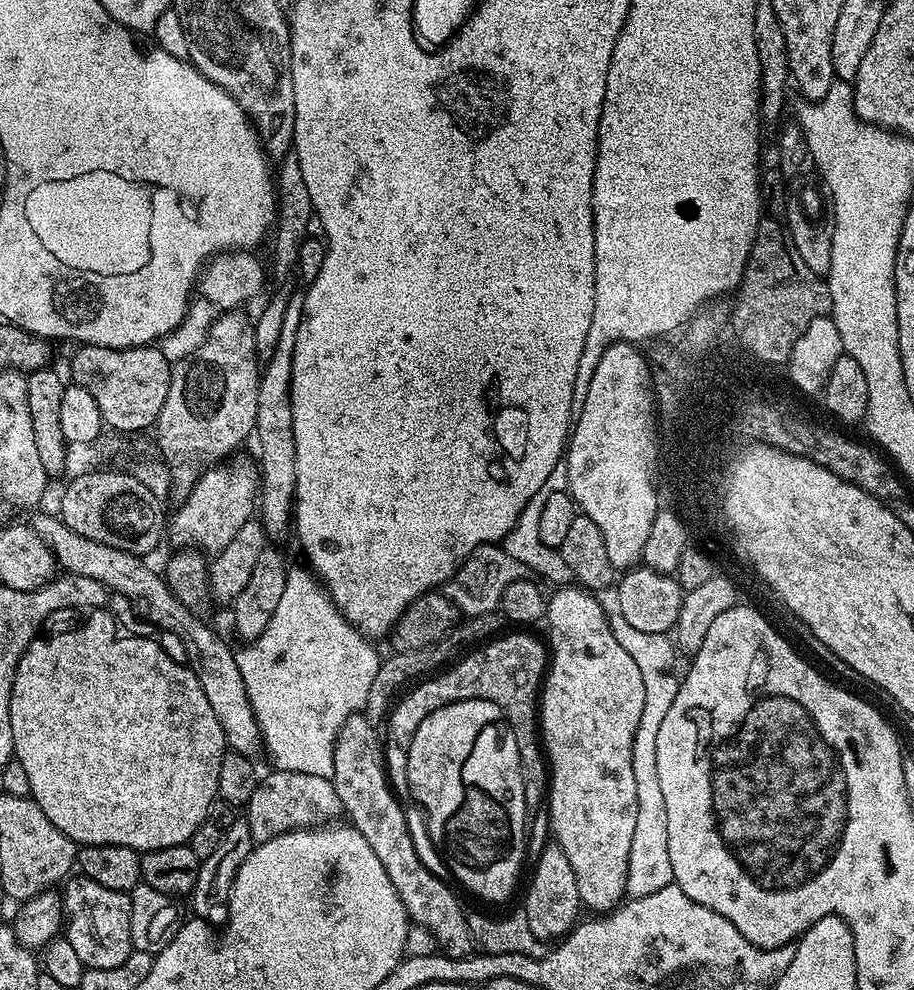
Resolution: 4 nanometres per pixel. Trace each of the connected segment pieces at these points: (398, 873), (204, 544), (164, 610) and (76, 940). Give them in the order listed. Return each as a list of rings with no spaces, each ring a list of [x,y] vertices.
[[[353,714],[342,722],[334,746],[334,774],[330,779],[340,799],[343,815],[370,842],[374,854],[378,854],[409,917],[425,928],[423,931],[433,937],[443,955],[454,958],[469,955],[474,943],[468,931],[465,909],[460,909],[455,894],[420,861],[420,852],[412,841],[404,808],[392,793],[394,788],[386,771],[382,740],[380,744],[375,726],[364,714]]]
[[[236,462],[230,465],[228,468],[216,468],[216,467],[220,467],[220,466],[211,467],[214,469],[211,470],[210,468],[200,473],[200,478],[194,484],[192,488],[192,492],[179,505],[178,508],[180,509],[177,510],[176,517],[174,517],[173,520],[171,517],[170,540],[172,536],[173,542],[177,544],[175,545],[177,549],[199,550],[205,554],[217,554],[220,551],[222,551],[222,549],[225,548],[226,546],[230,546],[230,542],[234,542],[234,534],[238,534],[238,530],[242,530],[242,526],[246,526],[246,522],[248,520],[253,519],[254,513],[257,511],[257,508],[258,508],[258,476],[257,476],[257,473],[255,472],[255,469],[253,468],[253,465],[251,468],[251,466],[246,462]]]
[[[37,511],[35,513],[37,516],[30,520],[30,527],[43,538],[48,549],[55,554],[57,565],[65,573],[81,576],[82,578],[94,578],[94,582],[102,582],[102,586],[108,589],[109,593],[130,598],[130,602],[136,607],[140,616],[150,621],[157,629],[165,628],[166,631],[173,632],[184,643],[184,652],[188,655],[186,663],[192,669],[192,673],[198,678],[198,682],[206,694],[206,702],[210,702],[210,710],[214,710],[214,714],[222,726],[227,747],[233,752],[241,752],[246,757],[255,757],[255,752],[259,753],[262,748],[260,727],[254,718],[254,710],[250,706],[250,698],[246,694],[246,682],[242,678],[242,670],[238,670],[234,648],[231,648],[210,625],[203,624],[200,621],[201,617],[193,612],[191,608],[187,608],[172,593],[168,588],[167,579],[157,569],[156,573],[147,564],[149,562],[147,559],[130,554],[126,550],[114,550],[114,546],[99,544],[94,542],[94,538],[82,538],[82,534],[78,534],[66,527],[59,515],[52,514],[52,516],[47,516],[46,513],[39,512]]]
[[[83,874],[77,877],[77,880],[69,879],[62,888],[66,938],[70,946],[74,946],[78,958],[82,958],[85,969],[110,970],[114,966],[122,966],[134,950],[130,938],[131,895],[106,890],[106,886],[98,886],[98,882]]]

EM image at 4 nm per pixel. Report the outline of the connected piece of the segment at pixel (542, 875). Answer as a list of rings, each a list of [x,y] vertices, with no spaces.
[[[549,842],[536,860],[536,869],[533,870],[532,881],[528,884],[528,897],[524,900],[522,915],[528,920],[529,928],[536,937],[563,938],[581,919],[580,907],[582,907],[580,887],[570,866],[570,858],[566,858],[559,844]]]

